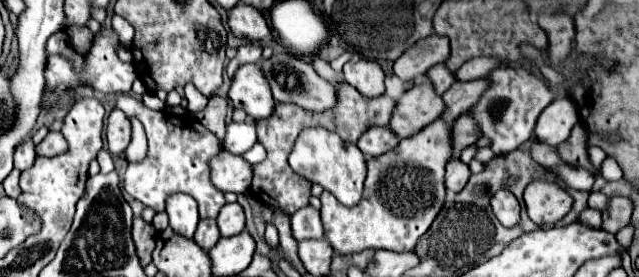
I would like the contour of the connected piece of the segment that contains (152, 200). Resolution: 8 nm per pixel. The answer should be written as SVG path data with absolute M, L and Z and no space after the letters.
M117 95L117 107L127 115L127 117L137 117L147 133L149 141L149 153L145 161L141 163L131 163L125 171L123 187L125 191L153 207L155 211L165 211L165 199L173 193L187 193L195 197L199 203L199 215L205 217L217 217L221 207L225 205L223 193L213 187L209 179L209 161L221 151L219 139L213 137L209 129L205 129L191 113L185 113L185 117L173 117L167 111L151 111L149 107L143 105L143 101L131 97L131 95Z

